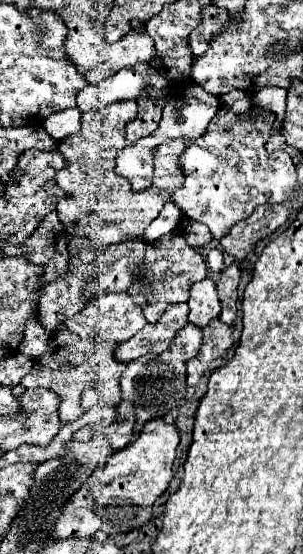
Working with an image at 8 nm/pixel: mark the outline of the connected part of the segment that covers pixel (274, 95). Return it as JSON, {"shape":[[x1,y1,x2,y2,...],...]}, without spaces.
{"shape":[[264,86,262,90,258,90,258,92,252,94,252,104,276,114,276,121,272,128,272,133,276,132,278,126,280,126,280,118,285,118,286,90]]}

